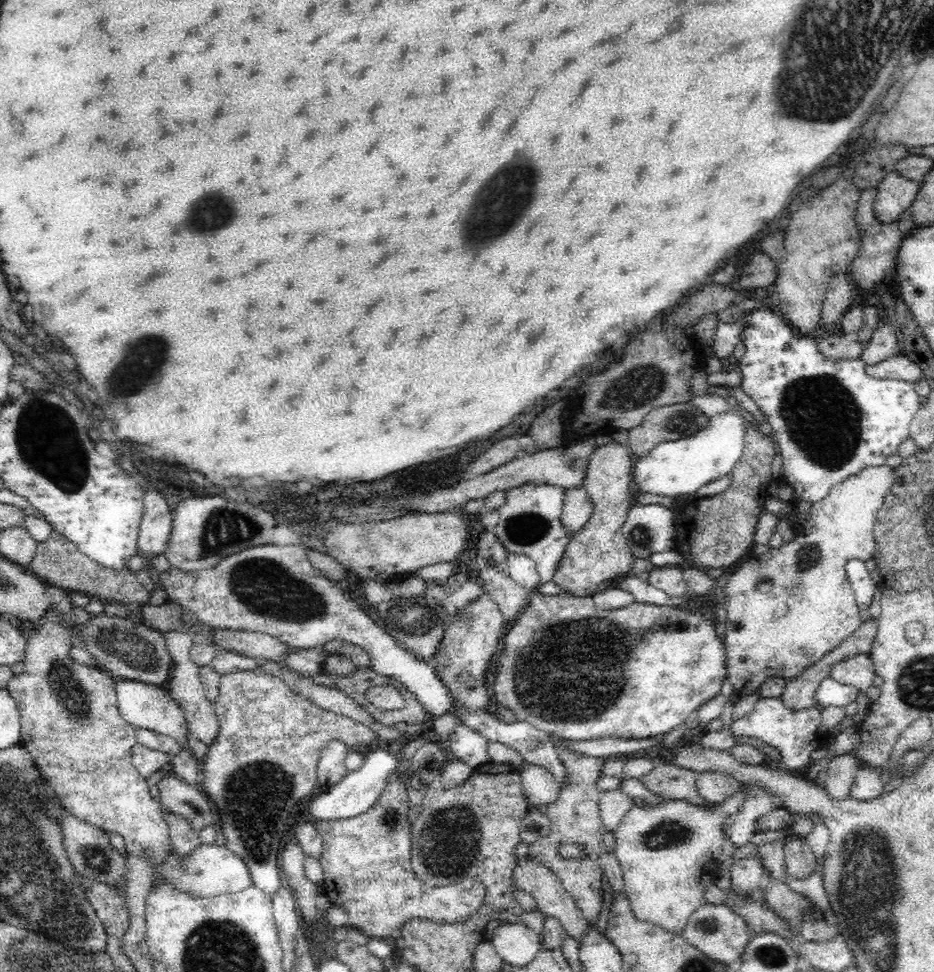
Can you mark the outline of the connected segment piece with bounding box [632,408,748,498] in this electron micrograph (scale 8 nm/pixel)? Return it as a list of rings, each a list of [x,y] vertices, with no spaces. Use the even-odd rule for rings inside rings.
[[[738,408],[716,414],[708,420],[708,424],[694,436],[674,442],[658,444],[648,456],[638,458],[634,464],[634,482],[638,490],[654,496],[694,496],[698,488],[716,482],[722,476],[728,476],[738,460],[744,454],[744,432],[748,424],[748,414]]]

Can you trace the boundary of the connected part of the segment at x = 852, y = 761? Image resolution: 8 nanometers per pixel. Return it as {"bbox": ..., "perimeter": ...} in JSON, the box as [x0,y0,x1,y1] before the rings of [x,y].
{"bbox":[824,754,862,800],"perimeter":[[[842,754],[832,758],[828,764],[828,780],[824,782],[824,788],[832,800],[848,800],[852,784],[856,780],[856,774],[862,770],[862,764],[858,756]]]}

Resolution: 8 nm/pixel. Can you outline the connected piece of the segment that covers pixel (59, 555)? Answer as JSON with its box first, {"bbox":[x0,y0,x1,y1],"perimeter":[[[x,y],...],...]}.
{"bbox":[28,532,152,604],"perimeter":[[[52,532],[48,540],[38,544],[36,556],[34,556],[28,572],[38,576],[44,584],[58,586],[58,588],[78,592],[78,594],[88,594],[90,598],[98,598],[102,602],[112,600],[112,602],[120,602],[120,604],[140,604],[140,602],[148,602],[152,598],[148,594],[148,590],[138,582],[136,572],[130,572],[130,570],[116,572],[116,570],[96,564],[86,554],[80,554],[76,544],[66,540],[58,532]]]}

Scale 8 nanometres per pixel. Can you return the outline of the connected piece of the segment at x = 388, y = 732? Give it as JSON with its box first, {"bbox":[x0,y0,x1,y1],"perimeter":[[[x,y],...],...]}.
{"bbox":[258,658,402,740],"perimeter":[[[258,658],[258,662],[260,662],[260,670],[268,672],[270,676],[280,678],[284,684],[288,684],[292,688],[294,694],[308,698],[310,702],[316,702],[322,710],[328,710],[328,712],[334,712],[340,716],[348,716],[354,722],[360,722],[362,726],[372,728],[380,740],[398,740],[402,736],[402,732],[398,732],[394,726],[378,724],[378,720],[374,720],[374,716],[368,710],[364,710],[364,706],[358,706],[342,690],[316,684],[312,674],[296,674],[286,666],[286,662],[278,664],[278,662],[260,660],[260,658]]]}

